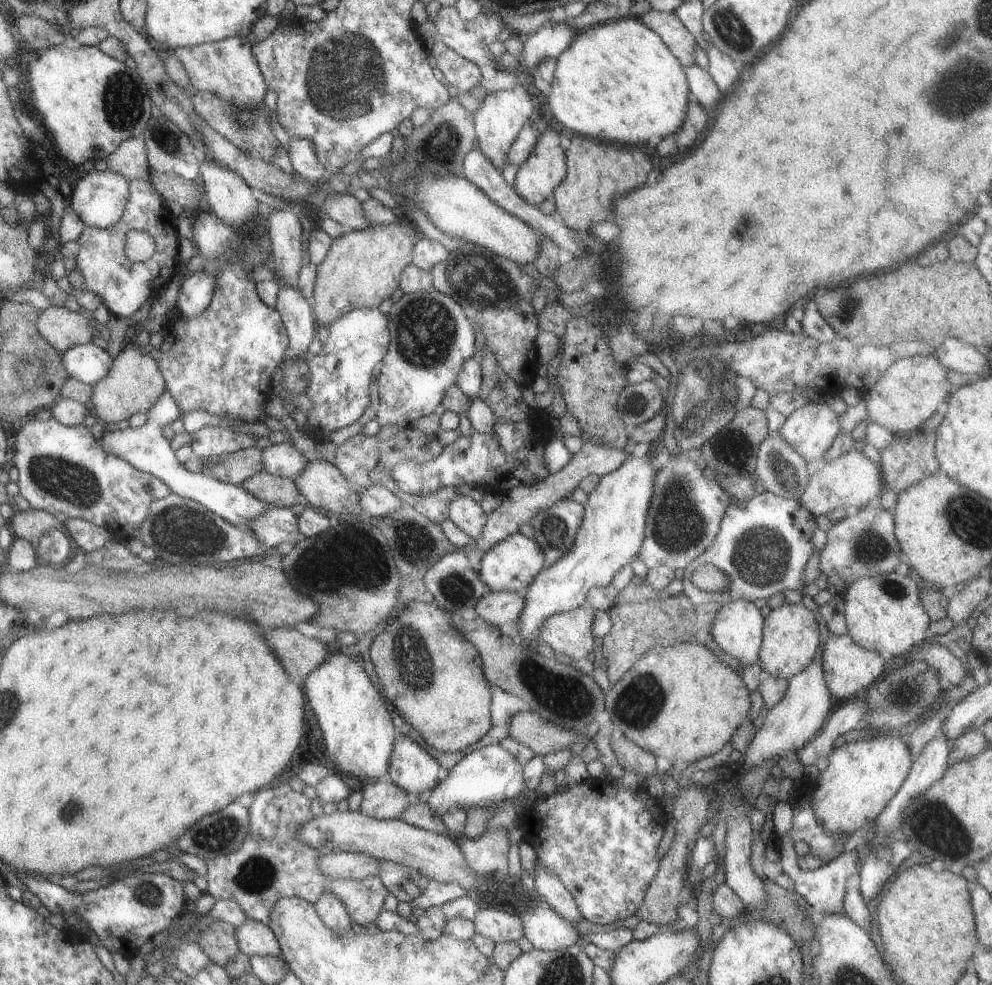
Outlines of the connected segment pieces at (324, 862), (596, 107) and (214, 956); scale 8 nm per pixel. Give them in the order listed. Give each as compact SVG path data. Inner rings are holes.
M357 852L323 853L317 862L320 872L335 879L365 879L379 874L382 859Z
M626 16L616 20L609 20L579 31L576 38L556 59L557 65L555 66L554 80L546 92L546 97L554 118L558 120L559 124L570 130L570 133L574 132L576 135L591 136L593 139L604 142L624 142L624 146L626 146L627 144L646 144L652 136L664 138L674 134L684 124L691 96L683 64L673 55L673 52L670 52L670 49L662 42L658 34L652 32L638 17Z
M214 921L202 931L198 944L210 957L212 963L224 967L240 951L235 935L236 929L233 924Z

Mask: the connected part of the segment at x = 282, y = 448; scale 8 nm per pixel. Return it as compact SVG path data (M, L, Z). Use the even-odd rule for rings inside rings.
M289 440L273 444L261 451L264 471L292 480L298 477L309 463L304 453L298 451Z

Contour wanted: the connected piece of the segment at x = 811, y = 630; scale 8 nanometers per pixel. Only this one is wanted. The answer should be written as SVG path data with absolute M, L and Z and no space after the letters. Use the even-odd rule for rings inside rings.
M784 604L773 608L763 622L763 637L758 651L761 670L770 672L769 678L760 681L758 691L764 704L772 708L778 704L786 692L789 678L806 668L820 648L820 631L815 612L799 604Z

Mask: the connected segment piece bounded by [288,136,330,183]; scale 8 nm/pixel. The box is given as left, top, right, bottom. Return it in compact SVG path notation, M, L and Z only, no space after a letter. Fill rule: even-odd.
M291 136L288 150L292 168L297 175L313 183L330 176L317 159L312 143L308 139Z

